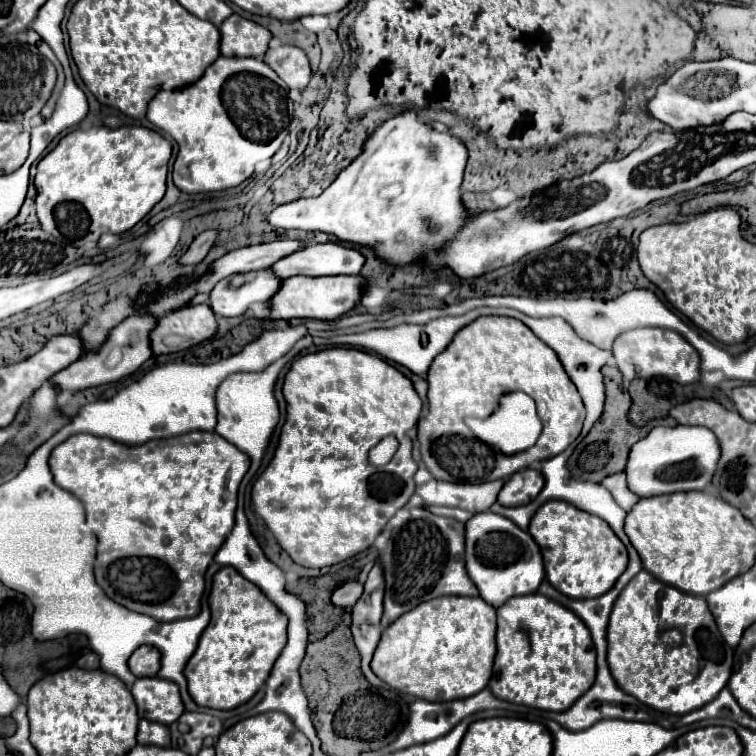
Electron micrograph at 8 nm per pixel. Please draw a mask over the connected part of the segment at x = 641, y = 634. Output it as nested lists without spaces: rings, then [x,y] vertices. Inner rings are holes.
[[[648,571],[638,573],[614,603],[608,625],[608,665],[616,683],[644,705],[668,715],[686,715],[710,703],[726,685],[732,673],[734,651],[722,641],[704,597],[688,595],[664,585]]]

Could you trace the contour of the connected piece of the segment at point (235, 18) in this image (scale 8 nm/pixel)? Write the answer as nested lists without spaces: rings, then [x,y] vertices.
[[[230,15],[220,25],[220,53],[224,57],[264,57],[270,41],[270,31],[240,15]]]

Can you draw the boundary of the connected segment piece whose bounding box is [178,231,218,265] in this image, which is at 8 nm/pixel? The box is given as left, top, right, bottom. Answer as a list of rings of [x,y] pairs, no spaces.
[[[202,231],[192,241],[192,245],[188,247],[188,251],[178,259],[178,263],[180,265],[198,265],[206,257],[206,253],[210,251],[212,243],[216,241],[216,235],[218,235],[218,231]]]

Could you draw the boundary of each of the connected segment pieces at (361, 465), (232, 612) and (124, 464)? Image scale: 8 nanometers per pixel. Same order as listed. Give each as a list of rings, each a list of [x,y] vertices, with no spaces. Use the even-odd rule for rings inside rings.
[[[332,347],[296,359],[284,379],[284,399],[288,403],[286,423],[274,459],[252,487],[254,511],[264,519],[294,563],[308,568],[330,567],[366,551],[414,493],[412,477],[418,463],[412,457],[408,429],[416,427],[420,419],[422,399],[412,381],[384,359],[348,347]],[[390,433],[400,441],[392,461],[384,467],[368,465],[366,453]],[[390,477],[402,485],[390,485]]]
[[[222,567],[214,575],[212,583],[212,619],[206,631],[200,637],[196,653],[190,657],[186,665],[186,679],[188,679],[188,691],[192,699],[202,707],[212,709],[234,709],[242,703],[246,703],[266,681],[274,661],[282,653],[286,645],[286,627],[288,617],[262,593],[260,587],[244,579],[236,569]]]
[[[192,431],[192,433],[180,435],[180,437],[172,437],[172,439],[156,439],[156,441],[144,443],[144,445],[136,445],[136,447],[126,447],[126,445],[114,443],[106,437],[94,437],[94,435],[80,433],[80,435],[68,437],[64,443],[60,443],[52,451],[50,469],[52,469],[56,485],[74,493],[86,507],[90,529],[98,537],[98,557],[96,557],[96,565],[94,565],[96,583],[104,589],[104,593],[112,601],[120,603],[122,607],[126,607],[130,611],[150,615],[158,621],[176,621],[176,619],[196,617],[200,613],[200,599],[202,599],[202,593],[204,593],[204,573],[206,573],[214,553],[220,549],[220,545],[228,537],[230,529],[234,527],[238,487],[240,487],[240,481],[244,479],[246,471],[250,469],[250,457],[246,453],[242,453],[238,447],[228,443],[224,437],[220,437],[216,433],[206,433],[206,431]]]

